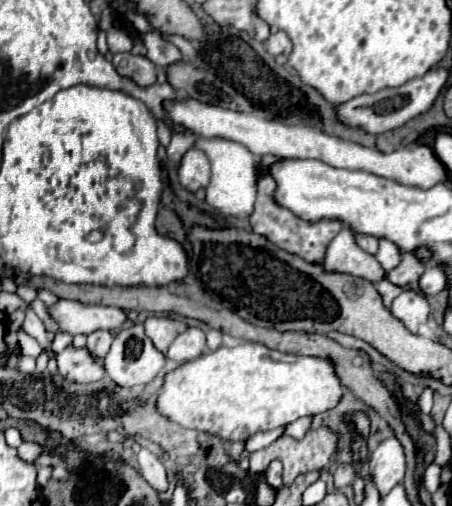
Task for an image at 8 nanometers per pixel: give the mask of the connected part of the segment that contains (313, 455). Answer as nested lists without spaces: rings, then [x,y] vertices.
[[[329,427],[311,429],[301,441],[283,435],[283,437],[279,437],[275,443],[271,443],[269,447],[265,447],[265,449],[255,451],[255,453],[249,455],[249,461],[251,461],[249,471],[251,471],[251,473],[263,473],[273,459],[279,459],[279,461],[283,463],[283,483],[289,485],[289,483],[293,483],[293,479],[295,479],[297,475],[301,475],[301,473],[327,467],[329,461],[331,461],[331,457],[335,455],[337,443],[339,443],[339,435],[333,433]]]

